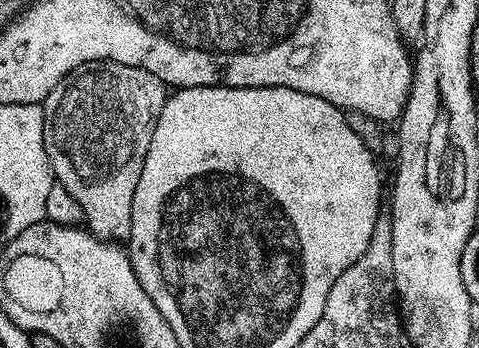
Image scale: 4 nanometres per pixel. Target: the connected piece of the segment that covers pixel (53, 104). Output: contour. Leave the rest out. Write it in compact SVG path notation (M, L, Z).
M97 60L96 62L88 62L87 64L81 64L78 68L73 68L46 95L44 101L44 146L48 150L48 158L54 171L54 179L64 186L64 190L68 190L68 194L72 194L72 198L76 198L76 202L80 202L80 210L84 210L85 227L99 240L122 242L130 235L132 198L136 198L136 182L140 182L140 170L144 170L144 158L148 154L148 146L152 142L152 130L160 118L160 110L166 105L167 95L167 85L163 84L160 78L156 78L156 74L136 66L117 64L111 60Z

